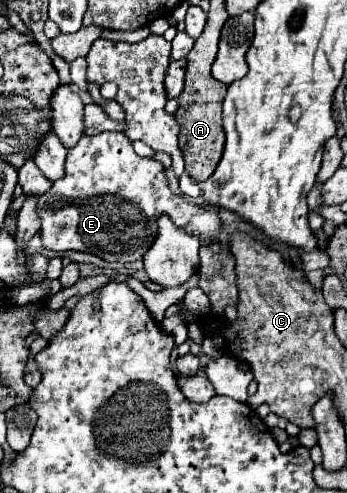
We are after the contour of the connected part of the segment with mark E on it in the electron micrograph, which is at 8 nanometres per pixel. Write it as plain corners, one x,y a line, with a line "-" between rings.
118,131
98,133
92,137
84,135
78,141
78,145
68,151
64,179
52,183
52,189
38,199
38,217
42,221
40,239
46,249
50,251
76,249
76,251
98,255
104,261
112,261
112,263
132,263
142,259
158,235
160,215
168,215
178,229
196,235
202,245
218,243
218,235
222,231
222,221
218,211
198,207
174,195
166,183
164,167
154,159
136,155
130,139

